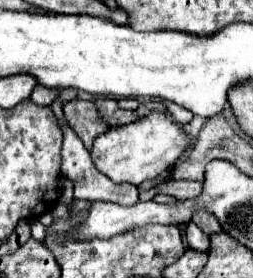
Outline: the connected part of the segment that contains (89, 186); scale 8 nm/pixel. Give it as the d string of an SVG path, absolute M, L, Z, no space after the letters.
M63 127L63 149L61 149L61 173L65 177L69 177L75 185L75 199L87 199L87 201L111 201L111 203L119 203L119 205L135 205L139 201L139 195L137 195L137 187L135 185L129 185L129 183L123 183L123 185L117 185L117 183L111 183L111 179L107 179L105 175L101 175L99 171L95 171L93 163L91 163L91 155L89 151L83 147L81 139L69 129L69 127Z

